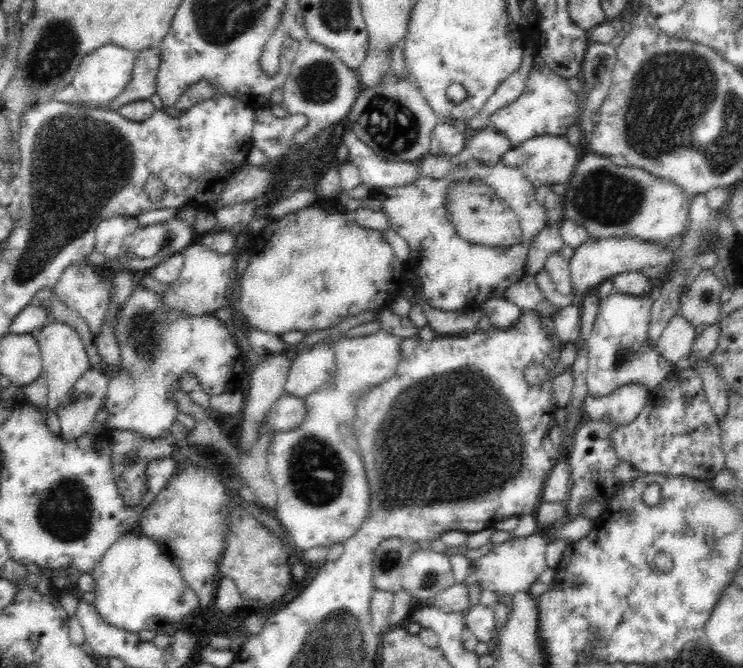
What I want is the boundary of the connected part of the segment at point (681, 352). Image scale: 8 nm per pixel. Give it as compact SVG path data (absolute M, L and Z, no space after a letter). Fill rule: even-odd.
M677 314L664 328L655 347L668 362L676 363L682 357L688 357L696 336L695 327Z

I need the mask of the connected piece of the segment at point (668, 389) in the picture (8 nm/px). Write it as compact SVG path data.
M689 366L685 369L670 371L666 380L662 380L649 392L648 400L642 412L628 424L617 426L610 434L610 445L621 461L628 461L641 474L674 475L691 479L712 480L717 472L725 468L725 454L721 445L721 432L716 413L712 410L704 383L698 373Z

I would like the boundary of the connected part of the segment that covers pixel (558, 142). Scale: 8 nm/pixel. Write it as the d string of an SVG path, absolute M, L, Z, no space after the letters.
M542 135L512 146L501 156L501 161L512 168L520 169L536 188L545 184L568 184L580 156L581 147L572 146L564 135Z

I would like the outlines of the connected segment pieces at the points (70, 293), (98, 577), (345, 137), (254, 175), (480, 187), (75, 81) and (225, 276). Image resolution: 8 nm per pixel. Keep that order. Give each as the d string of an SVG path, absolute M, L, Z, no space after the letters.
M70 264L52 290L58 300L88 323L92 334L98 334L105 324L115 288L94 269L94 266Z
M126 533L107 548L90 575L95 580L93 605L108 624L138 633L182 623L199 607L197 594L186 584L177 566L156 541L142 534Z
M350 128L344 130L341 141L348 147L349 159L358 167L361 182L369 190L404 186L419 177L419 160L406 162L380 160Z
M246 164L234 178L225 184L218 198L218 205L252 201L258 194L269 191L270 182L272 182L271 172Z
M460 180L450 184L444 206L448 221L464 241L492 248L512 247L522 241L518 216L482 180Z
M106 44L104 47L89 52L77 66L77 71L71 82L78 94L79 102L98 106L106 104L118 96L132 78L136 58L137 52L126 51L126 48L114 44Z
M196 241L192 245L188 246L183 252L183 268L178 276L178 279L169 286L169 290L165 291L160 295L160 301L163 306L169 310L169 312L178 312L179 314L184 314L185 316L190 316L191 318L196 318L198 316L214 314L214 310L218 308L229 308L228 303L226 303L227 297L225 293L228 292L230 283L233 281L233 275L236 266L235 257L232 254L219 254L218 252L213 252L209 250L207 246L200 244Z

